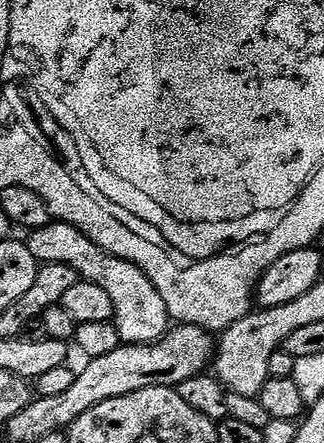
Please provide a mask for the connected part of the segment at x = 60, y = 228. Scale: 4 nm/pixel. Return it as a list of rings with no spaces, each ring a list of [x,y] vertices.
[[[52,220],[44,228],[29,231],[25,244],[40,264],[47,266],[64,264],[75,270],[79,279],[100,284],[100,288],[108,292],[114,309],[113,324],[116,332],[120,332],[120,340],[123,344],[147,346],[161,340],[167,330],[171,329],[172,319],[168,308],[160,292],[156,292],[152,280],[148,280],[146,273],[136,264],[109,254],[72,224]]]

